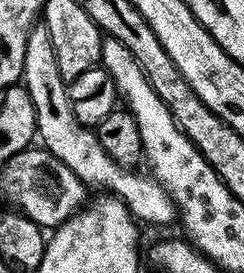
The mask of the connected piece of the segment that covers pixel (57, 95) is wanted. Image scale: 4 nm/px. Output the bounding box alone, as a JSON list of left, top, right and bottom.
[22,23,177,225]

